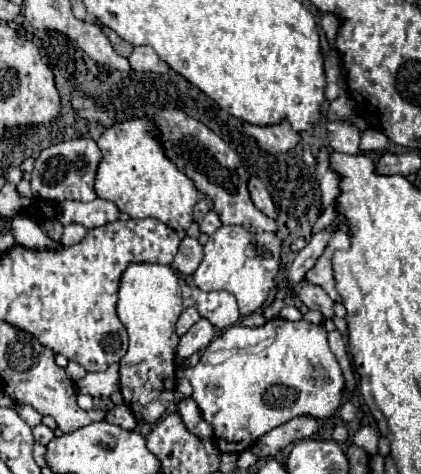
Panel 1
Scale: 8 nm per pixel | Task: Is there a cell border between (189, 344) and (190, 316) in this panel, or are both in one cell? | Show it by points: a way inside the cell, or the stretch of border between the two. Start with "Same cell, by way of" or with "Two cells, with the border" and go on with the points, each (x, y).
Two cells, with the border (180, 337), (184, 336), (191, 329), (191, 326), (194, 326), (202, 318)

